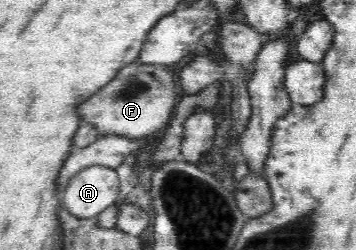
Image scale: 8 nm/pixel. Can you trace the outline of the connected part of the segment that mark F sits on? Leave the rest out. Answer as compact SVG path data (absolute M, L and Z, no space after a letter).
M131 64L119 70L119 74L109 84L105 84L101 90L97 90L89 102L81 106L81 114L87 122L95 126L103 135L119 135L127 138L144 138L147 135L159 130L161 126L170 122L175 114L177 98L175 97L175 84L173 74L165 70L165 66L145 64Z

